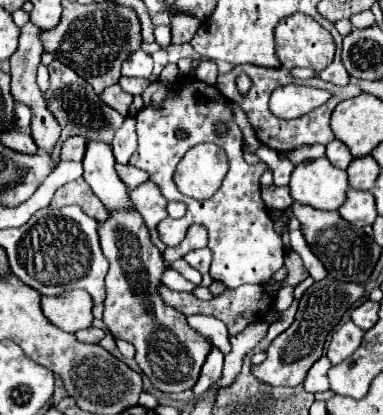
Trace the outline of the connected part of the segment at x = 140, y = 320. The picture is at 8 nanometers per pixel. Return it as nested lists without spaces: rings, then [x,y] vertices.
[[[135,207],[109,211],[107,221],[99,223],[99,243],[109,261],[107,299],[103,321],[113,339],[129,341],[137,355],[141,371],[151,379],[153,387],[163,393],[181,393],[197,383],[197,375],[211,351],[211,343],[187,325],[187,317],[165,305],[157,293],[165,263],[157,247],[149,239],[143,217]]]

